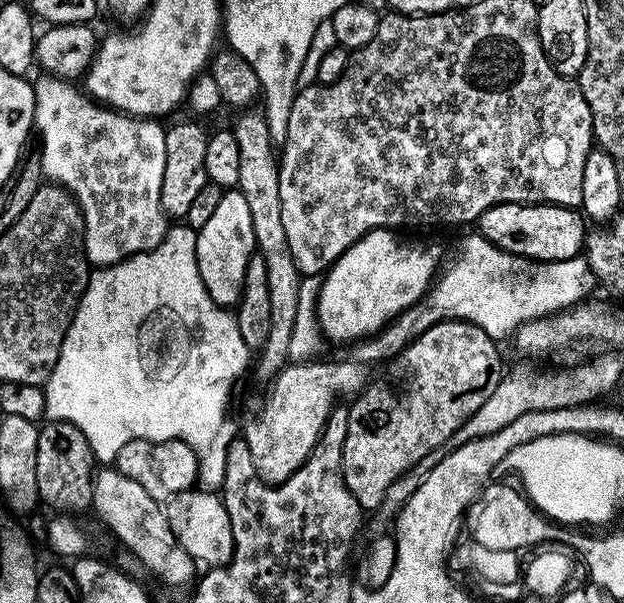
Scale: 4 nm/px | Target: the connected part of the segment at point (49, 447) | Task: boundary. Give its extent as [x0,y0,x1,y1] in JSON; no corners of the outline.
[34,421,94,513]

